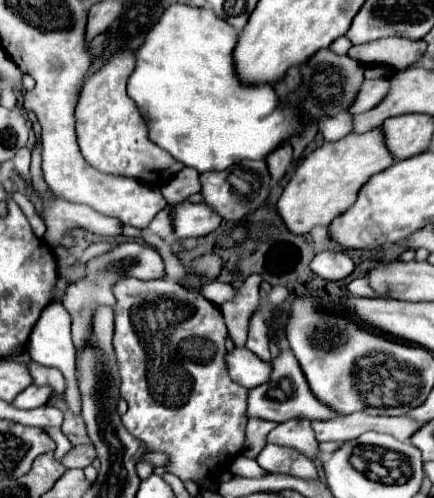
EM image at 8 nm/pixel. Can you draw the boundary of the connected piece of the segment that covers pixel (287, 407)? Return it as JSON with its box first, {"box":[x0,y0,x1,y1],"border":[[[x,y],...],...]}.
{"box":[246,330,336,422],"border":[[[274,330],[272,336],[274,336],[274,342],[276,342],[280,352],[272,360],[270,380],[248,390],[246,416],[248,418],[260,418],[260,420],[272,420],[272,422],[286,422],[286,420],[298,418],[298,416],[306,416],[310,420],[330,420],[330,418],[334,418],[336,412],[330,412],[330,408],[326,408],[326,404],[318,404],[318,400],[314,400],[314,394],[310,392],[306,378],[302,376],[298,360],[294,360],[294,354],[280,340],[278,330]]]}

